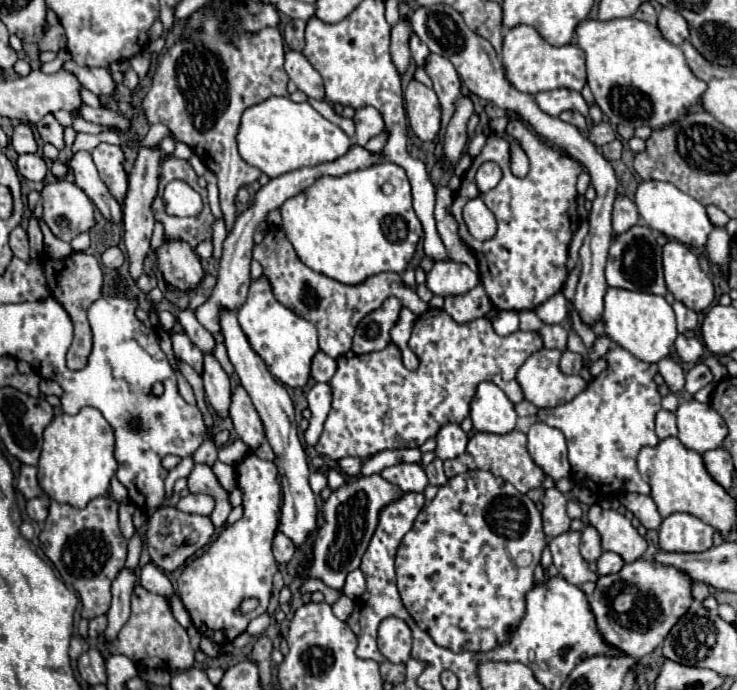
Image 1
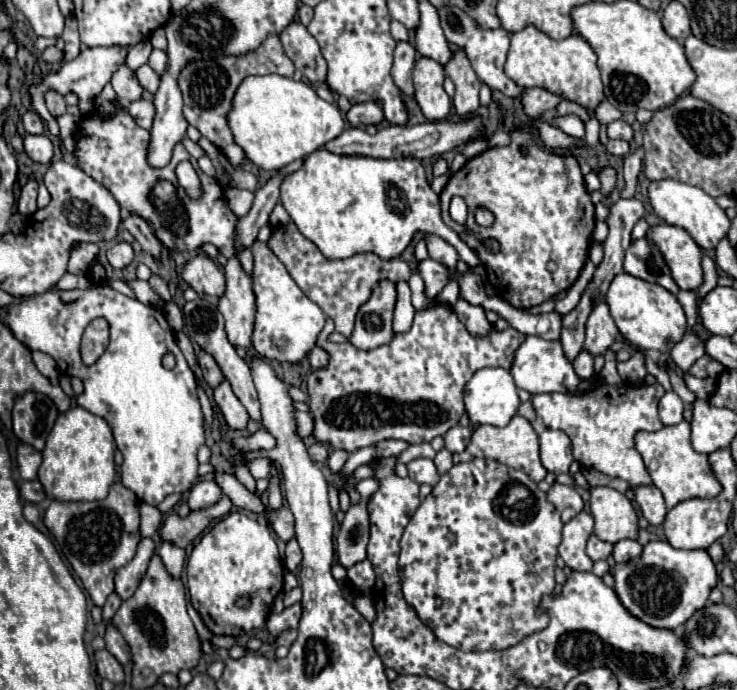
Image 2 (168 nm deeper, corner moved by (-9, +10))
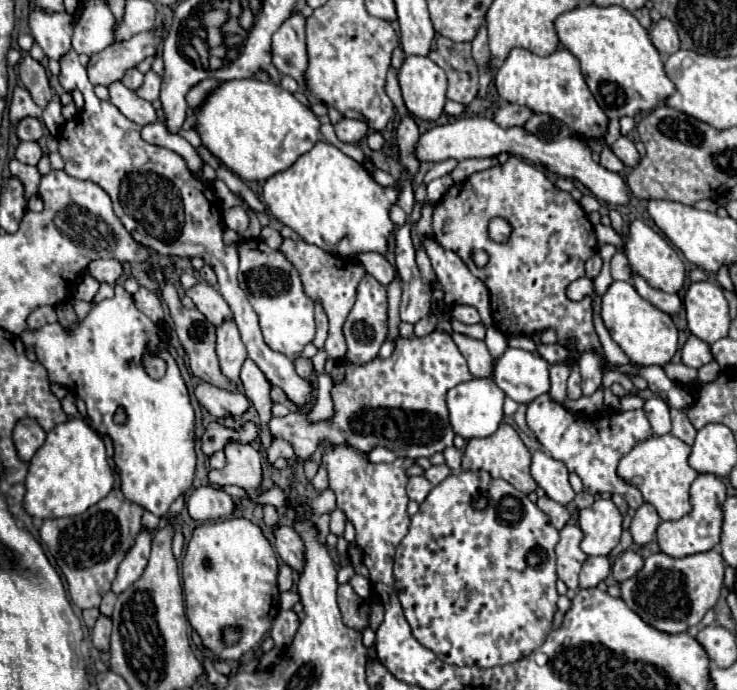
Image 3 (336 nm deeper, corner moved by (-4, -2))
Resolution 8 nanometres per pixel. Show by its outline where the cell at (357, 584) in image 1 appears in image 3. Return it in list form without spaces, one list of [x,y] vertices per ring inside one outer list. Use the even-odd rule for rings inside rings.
[[[355,574],[351,580],[349,580],[349,584],[353,586],[353,590],[361,596],[361,598],[369,598],[371,596],[371,584],[369,584],[369,580],[367,578],[363,578],[361,574]]]

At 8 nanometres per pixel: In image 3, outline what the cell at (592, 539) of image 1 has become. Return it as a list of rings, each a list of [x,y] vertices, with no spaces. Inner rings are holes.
[[[589,556],[583,564],[579,576],[579,588],[593,588],[603,582],[611,572],[611,562],[607,556]]]

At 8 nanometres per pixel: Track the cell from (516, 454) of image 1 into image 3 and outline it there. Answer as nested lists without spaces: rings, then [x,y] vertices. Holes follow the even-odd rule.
[[[505,422],[499,424],[499,430],[487,438],[471,438],[467,448],[465,448],[465,458],[471,462],[471,470],[485,470],[489,472],[493,478],[503,478],[507,480],[511,486],[515,486],[517,490],[529,494],[537,488],[535,480],[529,474],[529,466],[531,466],[531,454],[527,450],[527,446],[521,442],[519,434]]]

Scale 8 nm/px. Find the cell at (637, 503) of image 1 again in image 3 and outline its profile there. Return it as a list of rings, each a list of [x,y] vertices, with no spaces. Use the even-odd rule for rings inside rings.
[[[643,504],[635,516],[633,516],[633,522],[629,526],[629,532],[633,536],[633,542],[637,546],[645,546],[653,540],[655,536],[655,530],[657,526],[661,524],[661,518],[657,514],[657,510],[651,506],[651,504]]]

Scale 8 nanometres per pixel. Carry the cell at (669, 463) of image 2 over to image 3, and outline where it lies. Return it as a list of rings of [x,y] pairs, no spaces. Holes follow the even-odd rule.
[[[671,434],[651,436],[649,440],[637,444],[629,454],[625,454],[621,458],[617,474],[627,484],[641,490],[643,500],[647,504],[655,506],[661,520],[679,520],[687,512],[691,512],[689,486],[699,476],[689,466],[689,454],[691,454],[691,446],[687,446],[683,440],[679,440],[679,438],[671,436]]]

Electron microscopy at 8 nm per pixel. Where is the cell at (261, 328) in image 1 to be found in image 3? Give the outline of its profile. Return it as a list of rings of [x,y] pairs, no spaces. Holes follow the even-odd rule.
[[[261,238],[243,240],[239,248],[239,286],[259,316],[259,326],[267,346],[285,356],[297,356],[305,344],[315,338],[313,300],[303,292],[299,272],[279,252],[271,250]]]

